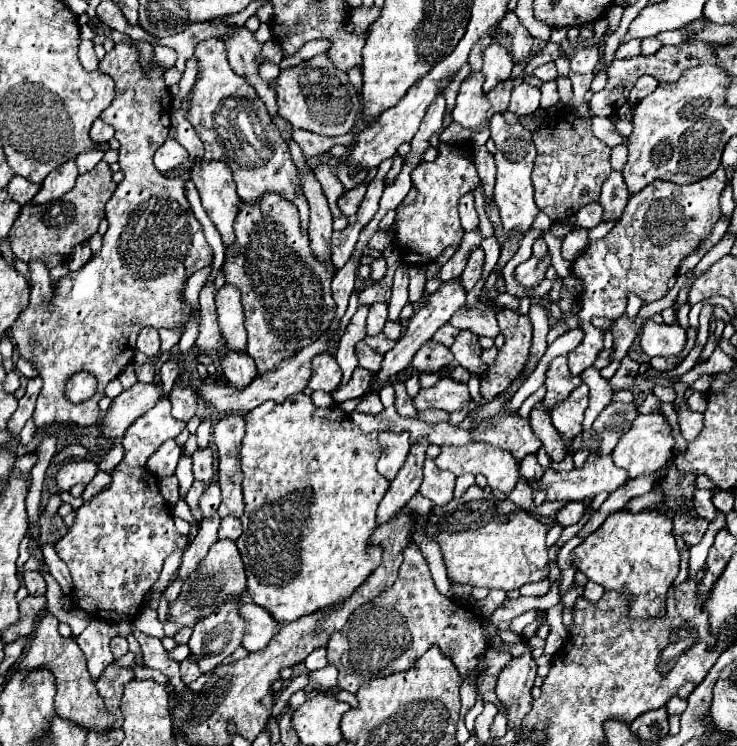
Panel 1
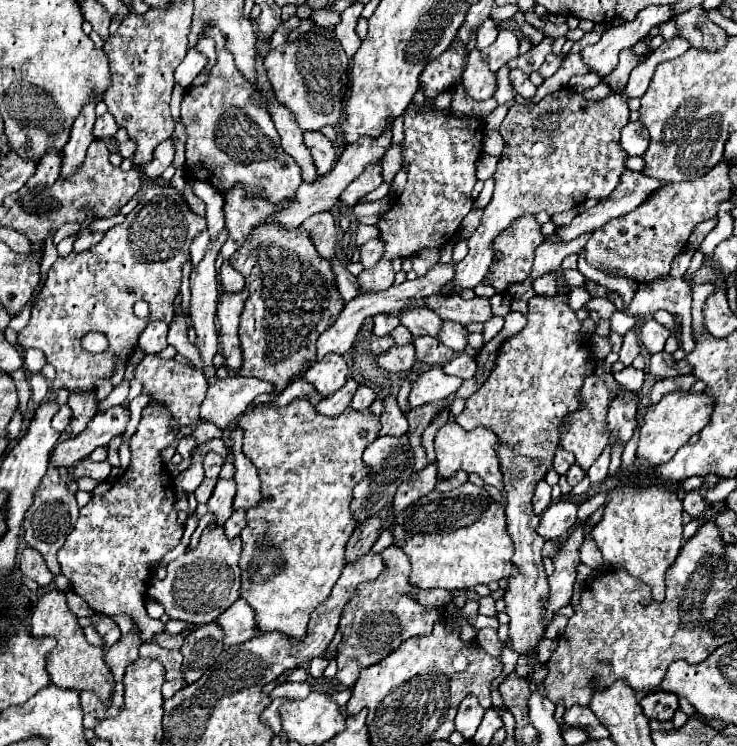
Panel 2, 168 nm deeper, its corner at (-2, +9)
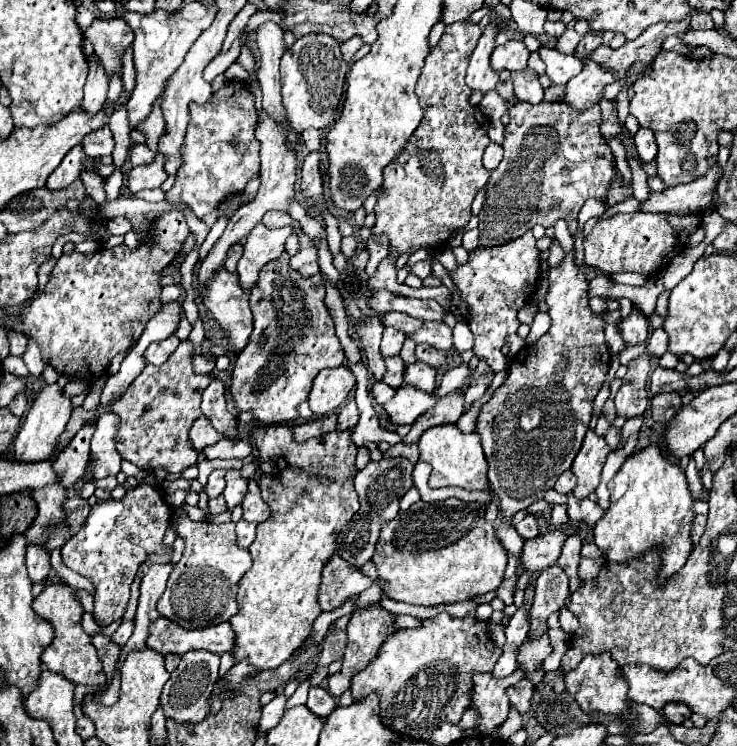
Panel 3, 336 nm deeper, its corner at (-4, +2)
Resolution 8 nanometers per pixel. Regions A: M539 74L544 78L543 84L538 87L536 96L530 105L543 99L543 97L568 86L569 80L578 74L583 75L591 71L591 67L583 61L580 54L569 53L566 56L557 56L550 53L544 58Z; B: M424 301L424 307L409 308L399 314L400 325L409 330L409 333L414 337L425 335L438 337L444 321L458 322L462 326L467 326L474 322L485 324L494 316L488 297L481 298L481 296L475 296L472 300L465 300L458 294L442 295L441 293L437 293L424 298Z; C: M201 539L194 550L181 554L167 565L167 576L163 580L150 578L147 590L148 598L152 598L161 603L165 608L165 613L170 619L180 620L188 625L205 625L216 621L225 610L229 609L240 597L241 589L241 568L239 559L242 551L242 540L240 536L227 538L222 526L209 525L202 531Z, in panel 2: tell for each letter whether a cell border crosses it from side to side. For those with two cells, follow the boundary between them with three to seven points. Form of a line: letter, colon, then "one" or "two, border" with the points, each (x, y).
A: two, border (563, 56), (556, 71), (544, 79)
B: two, border (424, 307), (428, 307), (444, 320)
C: one

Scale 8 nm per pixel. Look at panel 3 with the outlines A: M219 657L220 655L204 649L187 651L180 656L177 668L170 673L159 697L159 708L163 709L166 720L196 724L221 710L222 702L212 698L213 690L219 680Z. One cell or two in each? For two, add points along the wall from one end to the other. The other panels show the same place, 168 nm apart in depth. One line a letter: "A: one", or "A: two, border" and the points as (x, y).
A: one

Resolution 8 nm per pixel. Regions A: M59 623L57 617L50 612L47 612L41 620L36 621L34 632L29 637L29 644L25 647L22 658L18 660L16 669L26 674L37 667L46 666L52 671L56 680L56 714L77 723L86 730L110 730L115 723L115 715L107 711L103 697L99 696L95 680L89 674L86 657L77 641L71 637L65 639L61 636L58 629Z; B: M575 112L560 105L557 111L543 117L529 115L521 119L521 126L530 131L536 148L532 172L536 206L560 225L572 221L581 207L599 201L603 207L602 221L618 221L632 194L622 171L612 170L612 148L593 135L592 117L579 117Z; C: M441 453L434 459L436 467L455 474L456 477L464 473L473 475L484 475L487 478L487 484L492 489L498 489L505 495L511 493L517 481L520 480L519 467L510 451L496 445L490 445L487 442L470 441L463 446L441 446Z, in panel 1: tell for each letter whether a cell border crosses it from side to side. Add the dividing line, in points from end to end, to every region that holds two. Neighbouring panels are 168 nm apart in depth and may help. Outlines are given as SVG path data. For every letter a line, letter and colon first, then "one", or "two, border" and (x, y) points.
A: one
B: two, border (612, 170), (602, 183), (598, 196), (599, 200)
C: one

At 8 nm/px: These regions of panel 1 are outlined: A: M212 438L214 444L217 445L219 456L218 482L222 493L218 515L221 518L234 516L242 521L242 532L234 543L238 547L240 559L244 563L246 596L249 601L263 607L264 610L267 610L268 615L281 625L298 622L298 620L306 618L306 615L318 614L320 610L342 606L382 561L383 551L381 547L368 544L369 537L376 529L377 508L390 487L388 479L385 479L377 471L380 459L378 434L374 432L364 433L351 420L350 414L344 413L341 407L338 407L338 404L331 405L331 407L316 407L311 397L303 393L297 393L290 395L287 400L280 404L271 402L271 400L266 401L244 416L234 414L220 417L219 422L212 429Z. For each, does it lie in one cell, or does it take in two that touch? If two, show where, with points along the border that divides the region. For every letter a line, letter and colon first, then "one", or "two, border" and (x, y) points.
A: two, border (244, 416), (245, 430), (238, 451), (243, 475), (241, 492), (244, 503), (240, 517)

